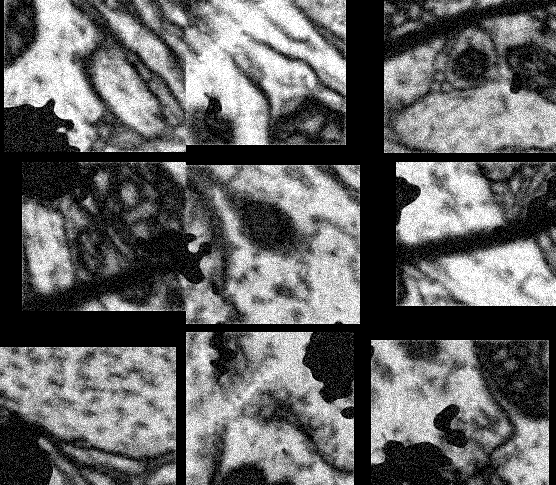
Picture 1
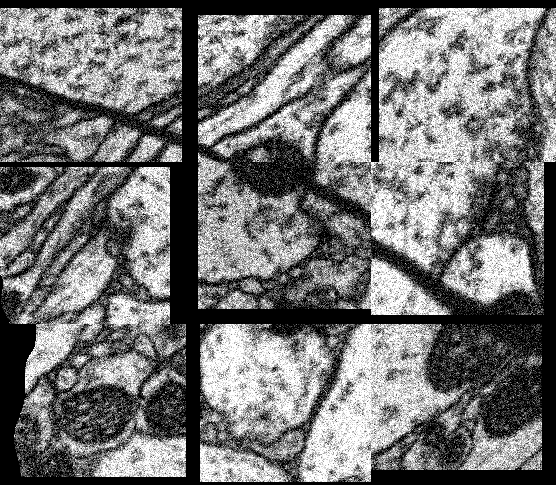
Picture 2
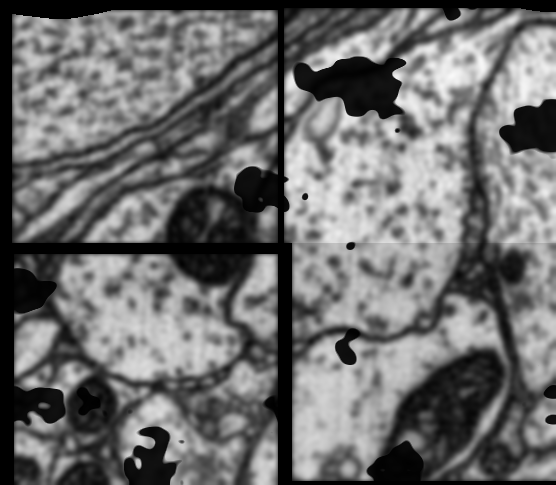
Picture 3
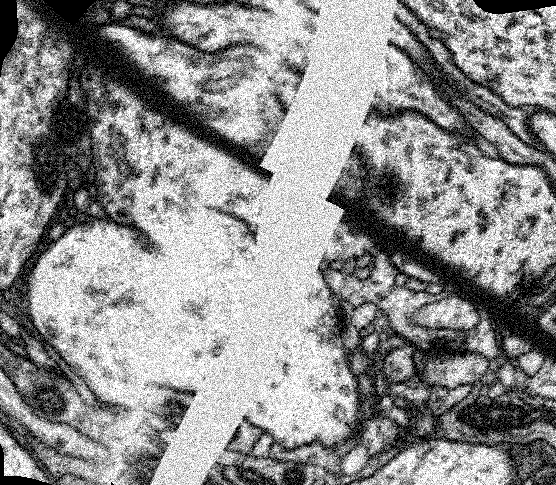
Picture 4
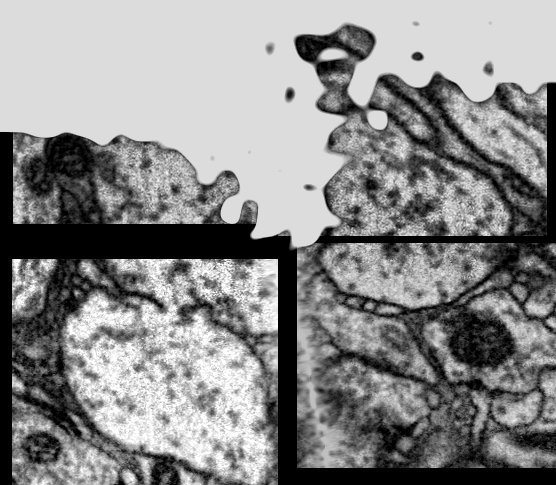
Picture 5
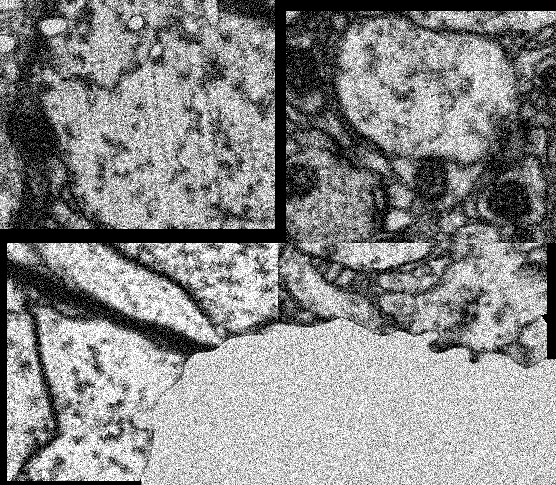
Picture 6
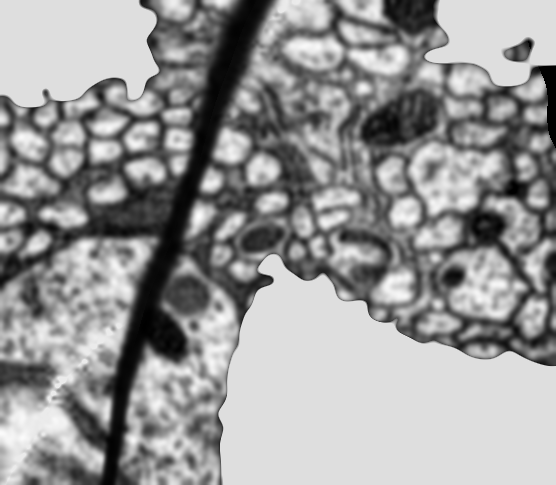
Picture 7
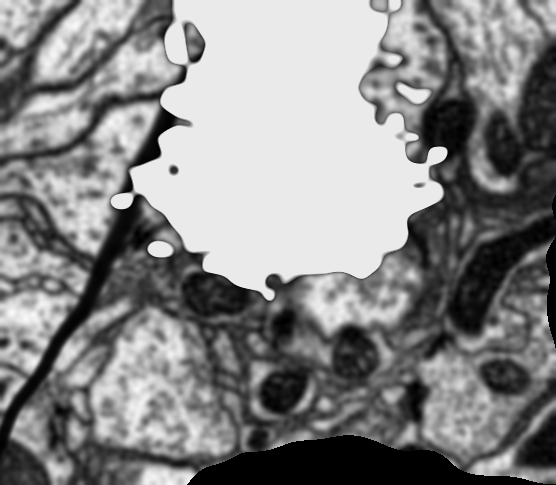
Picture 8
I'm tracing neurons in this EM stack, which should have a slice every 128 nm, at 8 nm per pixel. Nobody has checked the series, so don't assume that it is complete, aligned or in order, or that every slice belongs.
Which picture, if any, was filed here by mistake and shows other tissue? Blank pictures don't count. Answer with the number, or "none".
7

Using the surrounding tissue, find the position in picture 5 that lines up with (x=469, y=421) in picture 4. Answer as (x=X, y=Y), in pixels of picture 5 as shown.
(x=425, y=442)

